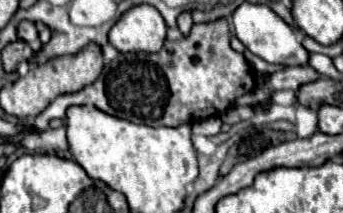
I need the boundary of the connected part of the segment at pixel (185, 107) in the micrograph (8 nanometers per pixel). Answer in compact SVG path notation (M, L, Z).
M226 20L194 24L190 36L180 42L166 40L164 48L156 54L120 54L94 84L80 92L58 96L40 116L36 116L34 126L44 130L54 118L66 120L66 110L70 106L90 104L110 116L132 120L136 124L176 128L180 124L192 124L202 118L224 114L236 98L254 90L252 72L254 70L246 58L230 48Z

